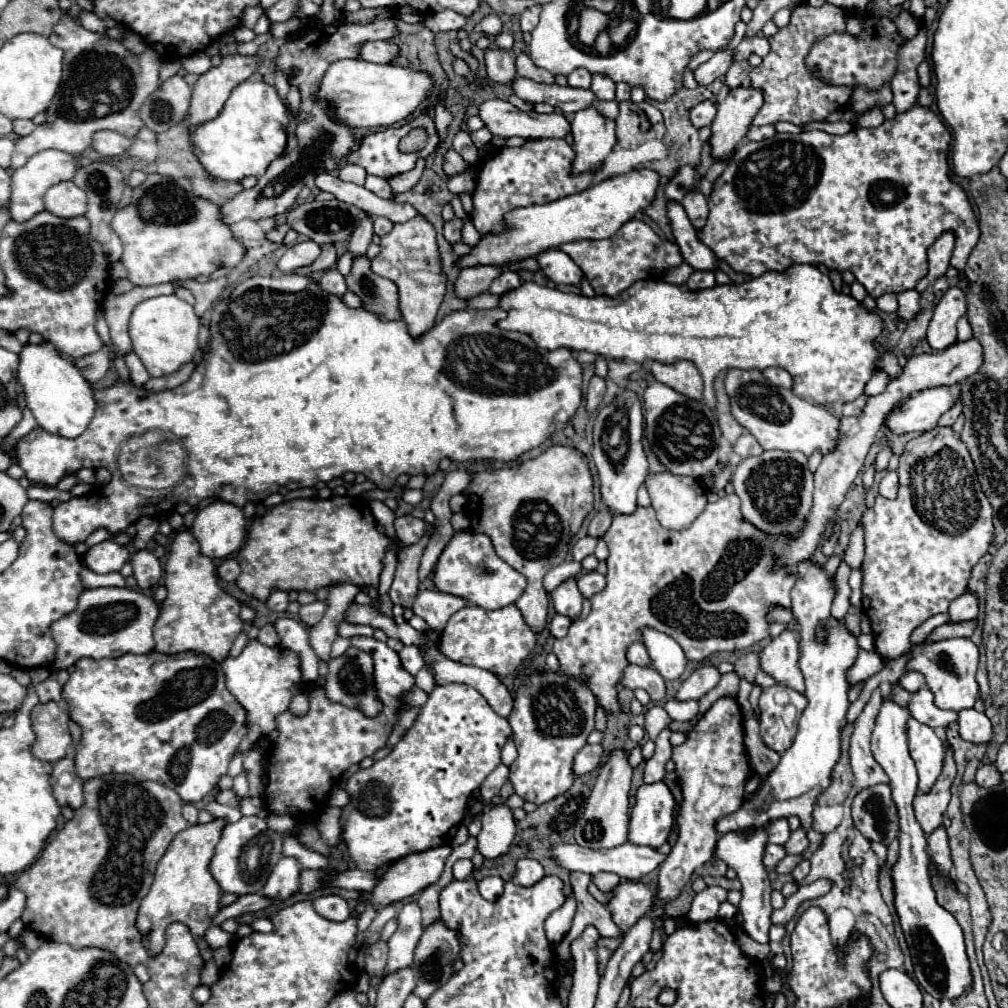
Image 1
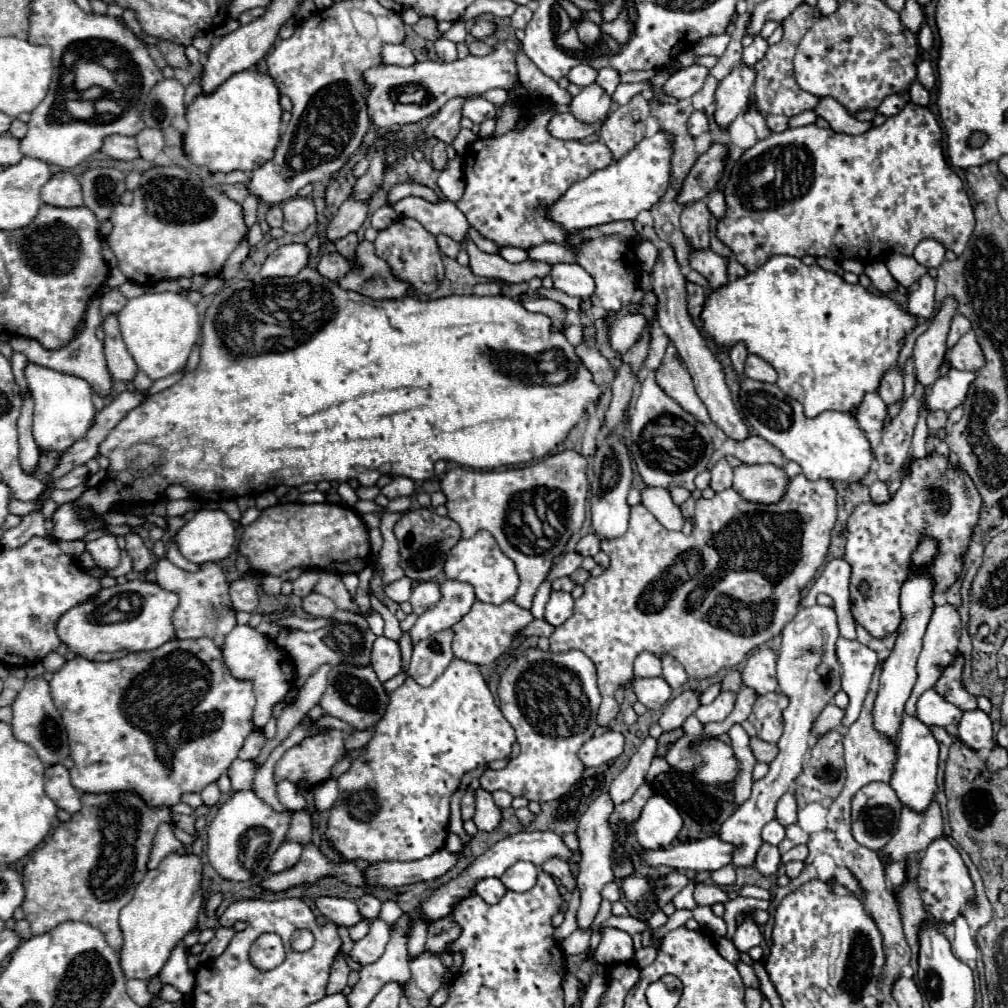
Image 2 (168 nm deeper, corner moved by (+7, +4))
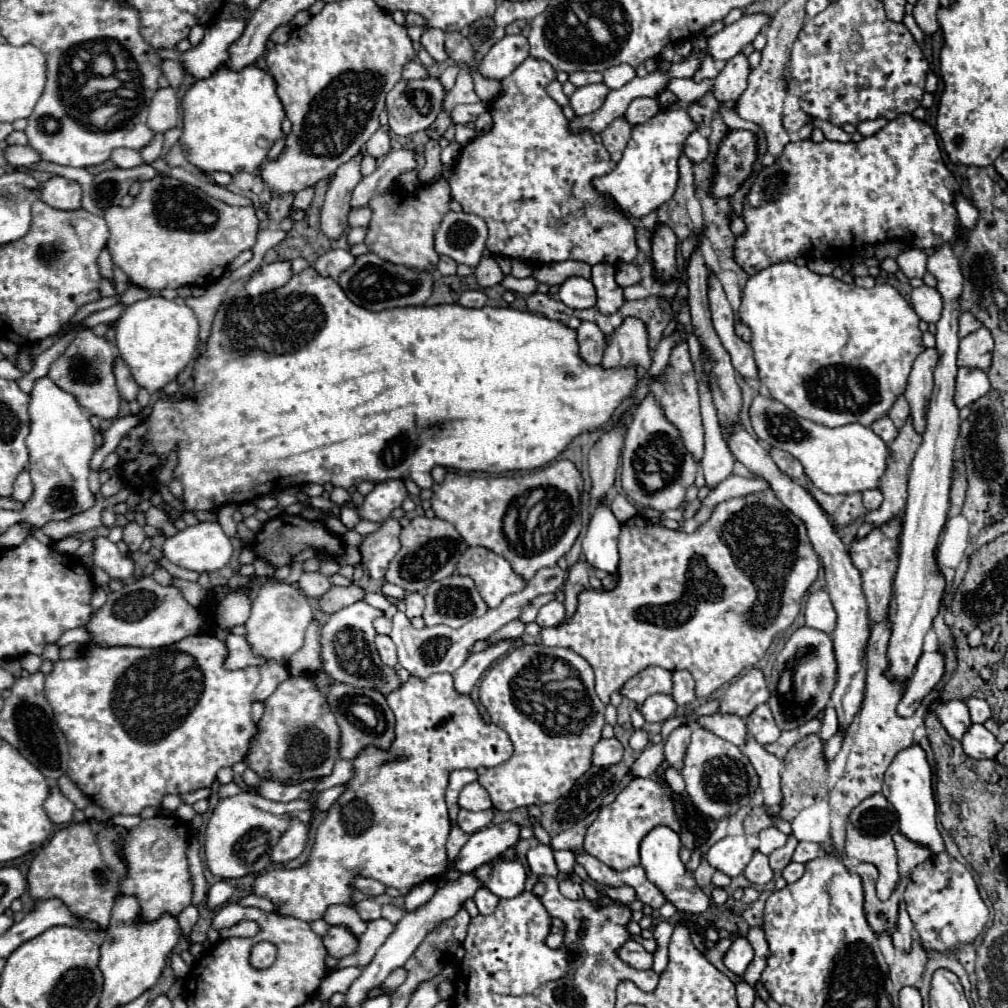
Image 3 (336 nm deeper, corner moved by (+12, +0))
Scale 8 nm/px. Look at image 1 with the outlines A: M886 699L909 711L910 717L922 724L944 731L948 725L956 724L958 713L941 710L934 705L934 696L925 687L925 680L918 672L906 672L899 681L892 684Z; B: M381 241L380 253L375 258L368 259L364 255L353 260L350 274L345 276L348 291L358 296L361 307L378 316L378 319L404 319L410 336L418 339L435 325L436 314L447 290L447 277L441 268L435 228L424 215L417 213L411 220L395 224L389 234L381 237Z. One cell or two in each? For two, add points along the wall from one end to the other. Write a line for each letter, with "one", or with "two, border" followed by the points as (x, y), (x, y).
A: two, border (898, 682), (910, 691), (922, 686), (924, 687)
B: two, border (370, 259), (369, 267), (375, 273), (388, 277), (395, 283), (398, 290), (401, 318)

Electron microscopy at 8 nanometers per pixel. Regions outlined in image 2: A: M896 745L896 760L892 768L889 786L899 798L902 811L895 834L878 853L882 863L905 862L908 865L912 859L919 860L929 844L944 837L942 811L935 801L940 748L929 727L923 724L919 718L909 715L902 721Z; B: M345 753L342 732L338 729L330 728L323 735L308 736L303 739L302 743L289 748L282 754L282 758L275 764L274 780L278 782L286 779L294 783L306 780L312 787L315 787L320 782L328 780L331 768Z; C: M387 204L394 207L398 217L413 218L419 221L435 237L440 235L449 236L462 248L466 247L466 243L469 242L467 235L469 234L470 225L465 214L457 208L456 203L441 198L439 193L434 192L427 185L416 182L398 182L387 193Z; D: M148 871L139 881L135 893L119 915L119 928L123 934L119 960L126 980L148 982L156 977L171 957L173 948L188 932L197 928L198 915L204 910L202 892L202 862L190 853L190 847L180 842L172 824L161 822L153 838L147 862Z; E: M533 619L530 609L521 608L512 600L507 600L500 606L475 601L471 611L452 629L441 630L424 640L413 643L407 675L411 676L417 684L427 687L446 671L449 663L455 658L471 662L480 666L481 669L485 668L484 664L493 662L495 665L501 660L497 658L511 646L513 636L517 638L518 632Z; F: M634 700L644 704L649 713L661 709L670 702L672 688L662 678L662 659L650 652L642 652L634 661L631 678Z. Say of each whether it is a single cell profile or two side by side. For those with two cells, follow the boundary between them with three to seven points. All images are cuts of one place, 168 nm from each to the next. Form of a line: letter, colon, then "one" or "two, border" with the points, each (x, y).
A: two, border (934, 800), (920, 813), (908, 807), (902, 807)
B: one
C: two, border (441, 198), (433, 203), (422, 196), (407, 195), (402, 197), (394, 206)
D: two, border (189, 853), (180, 854), (174, 852), (168, 854), (156, 867), (148, 870)
E: two, border (452, 628), (453, 642), (451, 648), (456, 657)
F: two, border (661, 677), (638, 678), (631, 682)

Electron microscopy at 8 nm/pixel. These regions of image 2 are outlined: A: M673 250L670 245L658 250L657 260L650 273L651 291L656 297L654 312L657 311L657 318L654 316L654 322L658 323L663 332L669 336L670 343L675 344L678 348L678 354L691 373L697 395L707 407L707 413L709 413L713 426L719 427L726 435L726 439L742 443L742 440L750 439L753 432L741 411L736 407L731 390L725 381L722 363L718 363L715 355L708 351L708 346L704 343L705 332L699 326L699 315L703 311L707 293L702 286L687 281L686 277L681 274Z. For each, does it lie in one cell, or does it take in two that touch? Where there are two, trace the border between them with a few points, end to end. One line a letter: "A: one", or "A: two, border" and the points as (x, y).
A: two, border (688, 281), (685, 284), (686, 311), (690, 318), (698, 324)

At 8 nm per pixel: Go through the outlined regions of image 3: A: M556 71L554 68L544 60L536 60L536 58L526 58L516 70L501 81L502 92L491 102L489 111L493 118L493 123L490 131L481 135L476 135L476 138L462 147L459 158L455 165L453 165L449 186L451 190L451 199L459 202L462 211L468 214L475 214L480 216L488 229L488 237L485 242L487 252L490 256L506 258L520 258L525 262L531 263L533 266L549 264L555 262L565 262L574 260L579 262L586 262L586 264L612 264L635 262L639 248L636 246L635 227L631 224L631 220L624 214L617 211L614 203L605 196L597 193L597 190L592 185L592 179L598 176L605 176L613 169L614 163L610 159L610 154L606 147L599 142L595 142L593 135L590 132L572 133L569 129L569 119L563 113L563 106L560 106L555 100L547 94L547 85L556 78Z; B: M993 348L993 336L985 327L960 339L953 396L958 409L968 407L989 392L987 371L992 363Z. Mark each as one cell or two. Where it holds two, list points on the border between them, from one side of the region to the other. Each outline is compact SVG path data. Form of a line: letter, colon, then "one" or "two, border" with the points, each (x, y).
A: one
B: two, border (958, 367), (977, 368), (986, 372)

